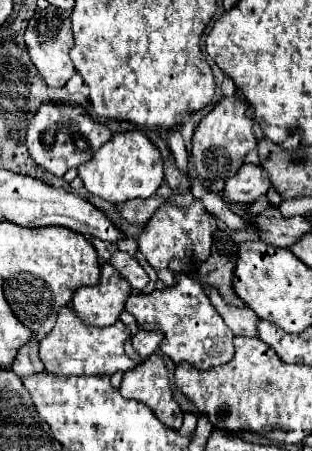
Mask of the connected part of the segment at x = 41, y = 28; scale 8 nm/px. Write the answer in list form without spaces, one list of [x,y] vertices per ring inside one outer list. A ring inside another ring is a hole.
[[[54,6],[36,10],[36,14],[28,22],[24,42],[26,42],[28,54],[34,62],[34,66],[38,68],[42,78],[48,82],[48,86],[54,86],[54,88],[64,86],[70,80],[70,76],[74,74],[74,64],[70,60],[70,48],[74,44],[72,30],[70,30],[70,14],[66,14],[64,10],[58,10]]]

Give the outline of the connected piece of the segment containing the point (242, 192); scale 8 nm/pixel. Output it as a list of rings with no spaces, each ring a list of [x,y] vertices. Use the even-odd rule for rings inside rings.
[[[244,164],[232,178],[226,180],[224,192],[232,202],[254,202],[266,194],[270,178],[260,164]]]

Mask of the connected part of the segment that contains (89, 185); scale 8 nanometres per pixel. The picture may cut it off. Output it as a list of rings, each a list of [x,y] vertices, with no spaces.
[[[140,130],[118,132],[94,154],[90,162],[78,168],[78,176],[90,194],[120,204],[130,198],[152,196],[164,180],[164,160],[160,150]]]

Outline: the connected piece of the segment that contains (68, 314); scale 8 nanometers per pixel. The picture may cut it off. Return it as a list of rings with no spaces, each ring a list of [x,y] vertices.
[[[64,306],[58,312],[56,326],[46,334],[46,338],[40,342],[40,358],[44,362],[44,368],[58,374],[58,376],[84,376],[84,374],[114,374],[116,370],[128,372],[136,366],[132,358],[124,352],[124,342],[130,338],[128,326],[124,326],[120,320],[114,326],[98,328],[98,326],[86,326],[74,314],[72,306]]]

